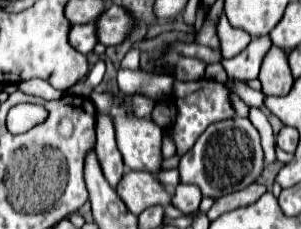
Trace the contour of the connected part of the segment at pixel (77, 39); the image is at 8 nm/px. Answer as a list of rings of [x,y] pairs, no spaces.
[[[93,23],[73,25],[71,31],[69,31],[69,41],[71,41],[71,45],[73,45],[79,53],[83,53],[83,55],[89,53],[89,51],[93,51],[93,47],[97,45]]]

